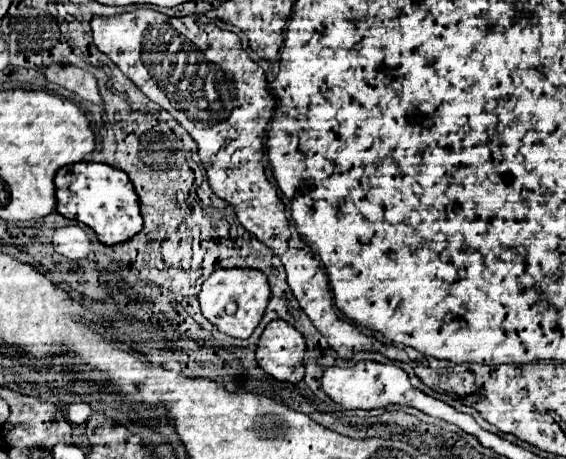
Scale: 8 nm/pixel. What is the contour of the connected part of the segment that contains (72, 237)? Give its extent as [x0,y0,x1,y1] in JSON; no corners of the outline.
[52,225,92,259]

